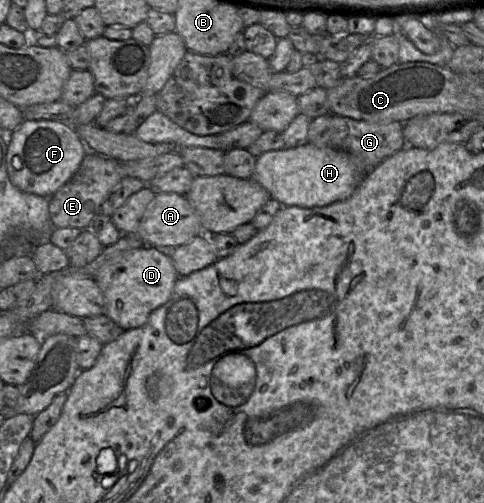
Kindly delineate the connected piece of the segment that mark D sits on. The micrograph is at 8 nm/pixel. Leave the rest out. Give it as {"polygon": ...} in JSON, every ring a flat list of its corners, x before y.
{"polygon":[[143,246,121,253,100,268,95,281,105,300,105,315,124,331,143,326,155,309,165,304,171,297,179,275,168,251]]}

